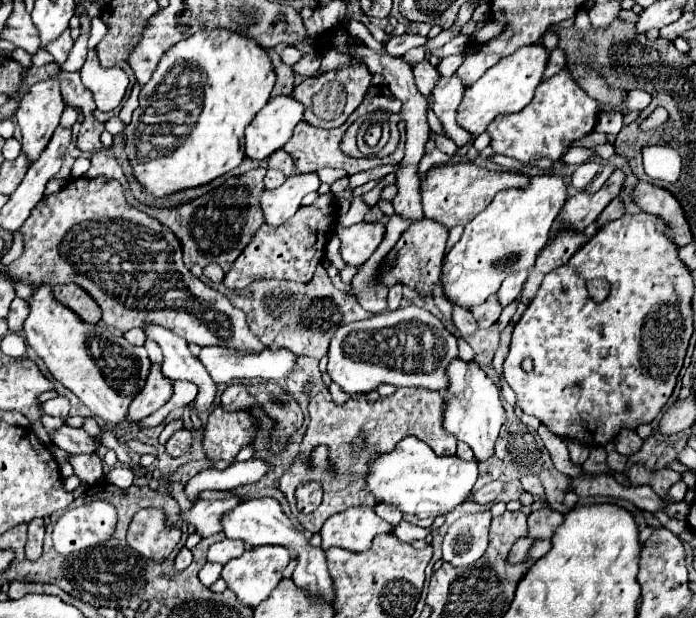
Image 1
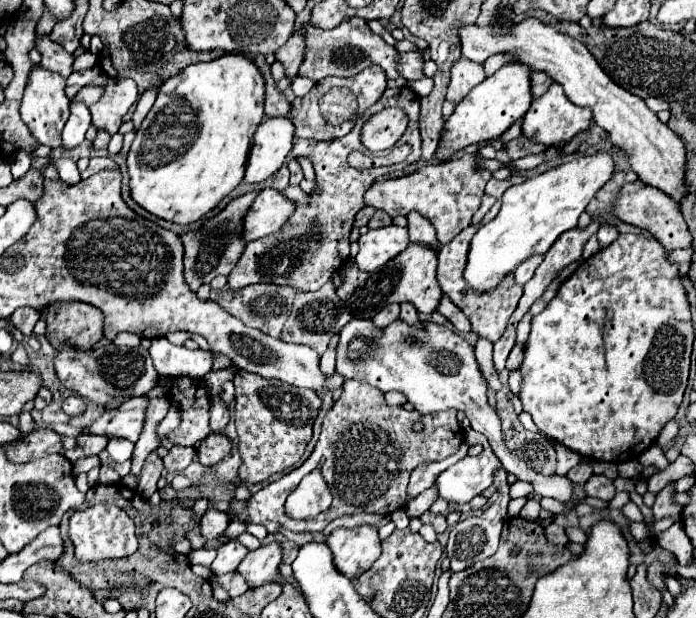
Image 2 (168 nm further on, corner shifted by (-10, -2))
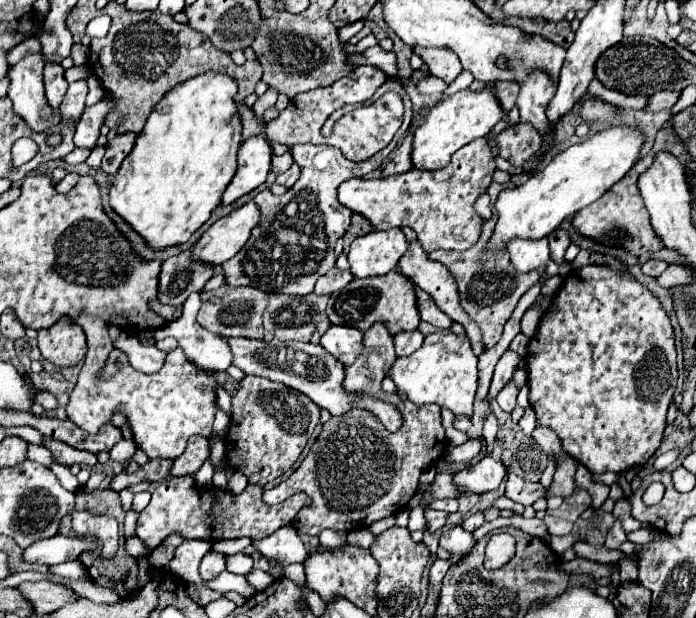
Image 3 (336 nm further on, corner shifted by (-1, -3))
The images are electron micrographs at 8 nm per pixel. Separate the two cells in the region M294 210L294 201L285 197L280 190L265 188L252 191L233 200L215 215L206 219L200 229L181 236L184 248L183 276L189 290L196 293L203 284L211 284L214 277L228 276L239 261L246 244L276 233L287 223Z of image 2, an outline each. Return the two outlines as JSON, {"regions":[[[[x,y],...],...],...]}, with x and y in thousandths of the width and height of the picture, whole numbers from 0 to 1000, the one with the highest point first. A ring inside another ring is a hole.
{"regions":[[[[381,304],[371,309],[361,335],[349,350],[349,371],[345,383],[351,395],[397,377],[412,361],[422,340],[422,325],[409,319],[402,307]]],[[[371,309],[349,314],[335,324],[309,348],[305,354],[296,354],[287,371],[279,375],[266,377],[260,382],[264,401],[263,447],[272,469],[282,474],[292,460],[303,460],[307,448],[328,447],[343,422],[353,395],[345,383],[345,372],[349,371],[349,350],[361,335]]]]}

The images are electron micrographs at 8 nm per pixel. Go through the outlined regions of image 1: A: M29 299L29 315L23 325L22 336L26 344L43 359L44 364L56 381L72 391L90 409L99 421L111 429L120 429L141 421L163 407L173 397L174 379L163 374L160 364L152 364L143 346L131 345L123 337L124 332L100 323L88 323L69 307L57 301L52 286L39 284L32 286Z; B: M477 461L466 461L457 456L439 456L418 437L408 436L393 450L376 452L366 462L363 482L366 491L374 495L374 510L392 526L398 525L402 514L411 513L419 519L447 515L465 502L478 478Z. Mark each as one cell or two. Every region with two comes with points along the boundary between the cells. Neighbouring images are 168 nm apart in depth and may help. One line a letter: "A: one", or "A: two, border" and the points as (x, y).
A: two, border (152, 364), (144, 384), (128, 407), (127, 421), (129, 423)
B: two, border (376, 504), (379, 502), (388, 504), (402, 513)

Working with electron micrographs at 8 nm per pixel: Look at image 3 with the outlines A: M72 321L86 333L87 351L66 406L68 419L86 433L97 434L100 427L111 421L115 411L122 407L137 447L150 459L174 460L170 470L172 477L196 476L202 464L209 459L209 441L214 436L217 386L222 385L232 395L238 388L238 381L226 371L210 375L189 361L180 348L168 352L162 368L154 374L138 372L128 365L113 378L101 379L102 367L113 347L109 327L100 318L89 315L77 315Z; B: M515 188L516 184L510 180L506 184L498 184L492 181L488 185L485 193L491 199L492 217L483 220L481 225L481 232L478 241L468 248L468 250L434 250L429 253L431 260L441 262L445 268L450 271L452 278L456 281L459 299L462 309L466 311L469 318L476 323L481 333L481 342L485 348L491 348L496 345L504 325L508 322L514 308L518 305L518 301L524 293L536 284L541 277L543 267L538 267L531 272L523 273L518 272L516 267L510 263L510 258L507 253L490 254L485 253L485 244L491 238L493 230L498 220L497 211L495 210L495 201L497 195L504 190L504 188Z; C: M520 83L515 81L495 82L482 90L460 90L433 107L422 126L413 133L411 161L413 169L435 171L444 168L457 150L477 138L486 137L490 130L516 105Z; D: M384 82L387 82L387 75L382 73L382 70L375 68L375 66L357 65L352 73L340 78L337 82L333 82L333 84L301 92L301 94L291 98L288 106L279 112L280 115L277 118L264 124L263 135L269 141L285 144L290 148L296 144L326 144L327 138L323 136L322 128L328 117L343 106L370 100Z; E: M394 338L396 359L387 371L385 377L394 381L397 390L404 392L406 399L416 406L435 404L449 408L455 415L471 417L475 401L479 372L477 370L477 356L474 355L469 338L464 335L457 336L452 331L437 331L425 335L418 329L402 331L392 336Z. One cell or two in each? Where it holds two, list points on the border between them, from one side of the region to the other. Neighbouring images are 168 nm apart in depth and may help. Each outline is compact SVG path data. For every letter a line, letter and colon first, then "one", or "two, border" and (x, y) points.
A: two, border (209, 438), (197, 434), (193, 435), (188, 440), (184, 451), (174, 460)
B: one
C: two, border (495, 84), (496, 100), (506, 113)
D: one
E: two, border (425, 337), (421, 345), (412, 353), (397, 355)

